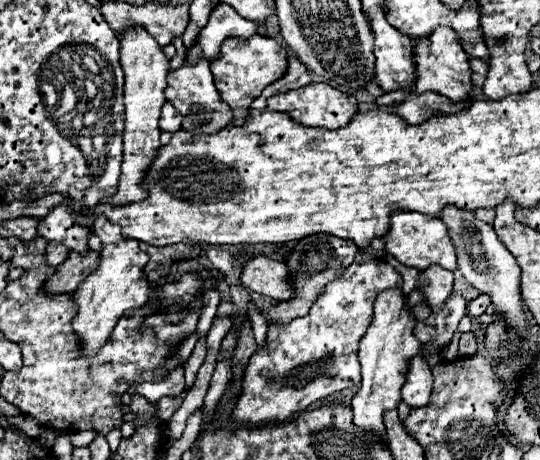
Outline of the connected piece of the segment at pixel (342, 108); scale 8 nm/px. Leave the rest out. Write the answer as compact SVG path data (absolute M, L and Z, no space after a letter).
M316 82L316 84L308 84L304 88L298 90L290 90L284 94L276 94L272 98L268 98L268 108L274 112L284 112L288 114L294 122L304 124L304 126L322 126L322 128L340 128L346 126L352 116L358 112L358 102L356 98L340 92L338 88L332 88L330 84L324 82Z

